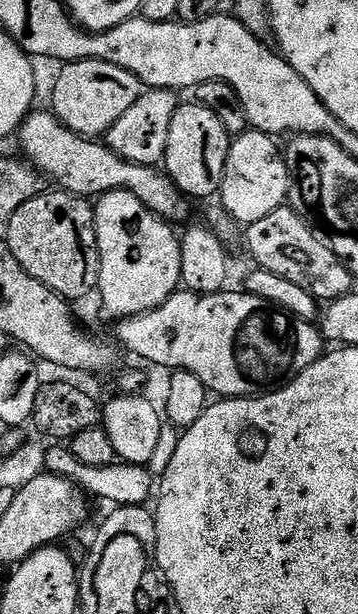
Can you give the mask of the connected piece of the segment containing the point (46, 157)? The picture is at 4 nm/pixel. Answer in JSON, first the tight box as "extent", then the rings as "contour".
{"extent":[17,113,181,216],"contour":[[[54,113],[28,114],[26,122],[18,131],[17,139],[23,145],[26,161],[42,172],[56,187],[68,194],[102,196],[114,190],[128,190],[160,216],[168,216],[179,206],[181,195],[174,182],[162,169],[126,162],[114,154],[102,141],[84,138],[63,125]]]}

